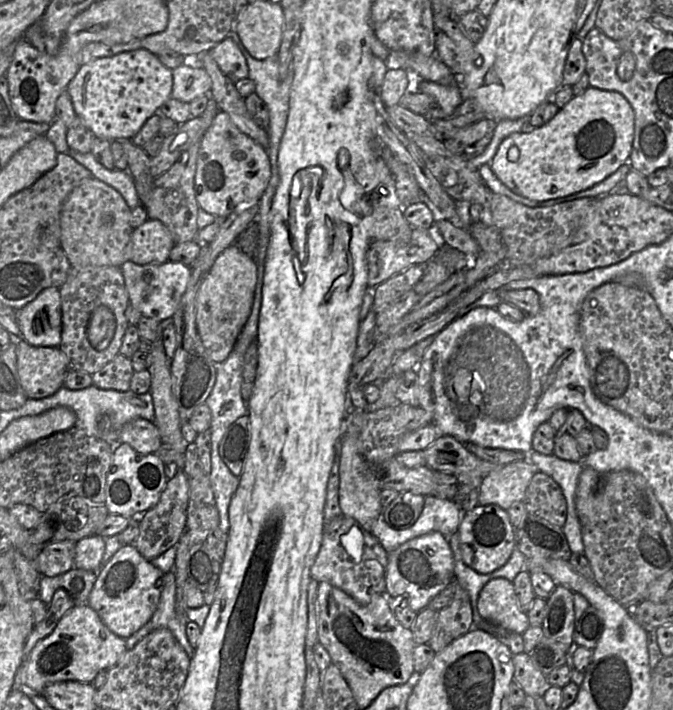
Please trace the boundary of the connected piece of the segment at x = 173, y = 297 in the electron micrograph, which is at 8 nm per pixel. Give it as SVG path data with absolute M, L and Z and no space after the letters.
M129 260L124 262L120 268L129 304L132 304L142 315L155 318L158 321L170 318L176 312L192 274L191 266L170 260L146 265L138 265Z

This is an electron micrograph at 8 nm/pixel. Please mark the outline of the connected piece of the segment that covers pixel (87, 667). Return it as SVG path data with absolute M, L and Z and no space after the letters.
M88 604L76 605L61 618L53 632L32 649L28 658L26 686L42 693L47 685L54 682L76 680L91 683L99 672L116 665L126 652L126 640L109 630L94 609Z

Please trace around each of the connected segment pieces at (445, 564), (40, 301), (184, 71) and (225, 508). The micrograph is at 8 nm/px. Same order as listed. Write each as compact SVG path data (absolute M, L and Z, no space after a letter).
M434 531L413 538L388 553L386 596L393 603L404 603L414 612L425 609L432 598L454 580L454 556L448 539Z
M51 286L16 310L23 340L36 347L59 347L62 333L62 308L59 288Z
M198 63L181 65L173 70L173 98L190 103L193 100L208 96L212 90L212 79Z
M211 445L210 483L219 513L219 529L228 534L229 506L239 486L239 477L235 476L216 453L217 445Z

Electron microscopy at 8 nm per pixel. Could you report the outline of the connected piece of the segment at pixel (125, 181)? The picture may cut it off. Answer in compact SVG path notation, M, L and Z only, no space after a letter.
M69 149L68 155L87 168L94 177L117 190L130 209L133 210L141 204L134 180L127 170L109 170L91 152L82 154Z

